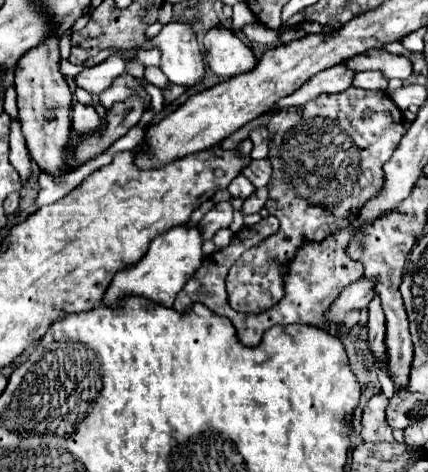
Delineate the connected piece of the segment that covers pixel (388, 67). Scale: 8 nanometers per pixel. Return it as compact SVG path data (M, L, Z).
M366 50L362 54L356 54L344 62L340 62L352 72L364 72L364 70L376 70L380 72L386 80L400 78L406 80L412 74L412 62L404 56L388 54L384 50Z

